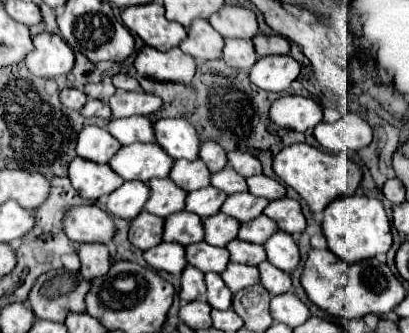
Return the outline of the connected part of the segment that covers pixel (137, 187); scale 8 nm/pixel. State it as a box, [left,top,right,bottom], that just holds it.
[107,181,149,219]

